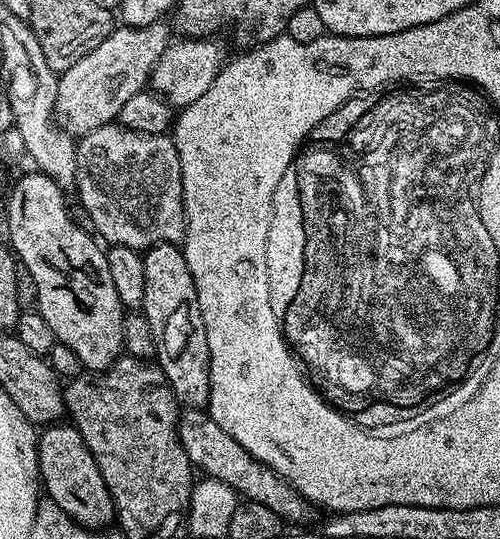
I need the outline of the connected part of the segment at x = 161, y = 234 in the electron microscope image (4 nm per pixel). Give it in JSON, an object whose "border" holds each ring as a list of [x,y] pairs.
{"border":[[[112,124],[93,128],[93,132],[82,135],[78,139],[75,152],[74,189],[79,190],[79,202],[95,225],[94,233],[104,243],[133,248],[140,252],[146,252],[150,246],[162,242],[182,243],[183,235],[187,232],[187,217],[183,211],[181,160],[177,156],[174,137],[167,134],[142,134]]]}

